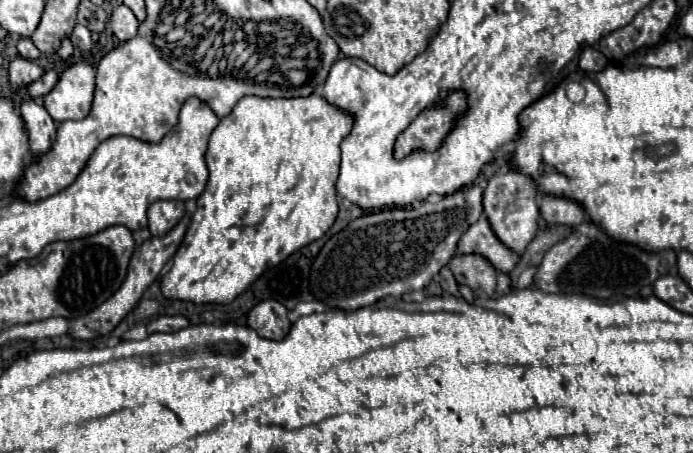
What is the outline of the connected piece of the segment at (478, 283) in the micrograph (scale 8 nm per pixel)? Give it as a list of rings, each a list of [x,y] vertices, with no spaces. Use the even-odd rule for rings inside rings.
[[[454,255],[448,263],[460,285],[468,285],[470,289],[482,289],[486,295],[494,295],[496,289],[496,269],[482,255]]]

